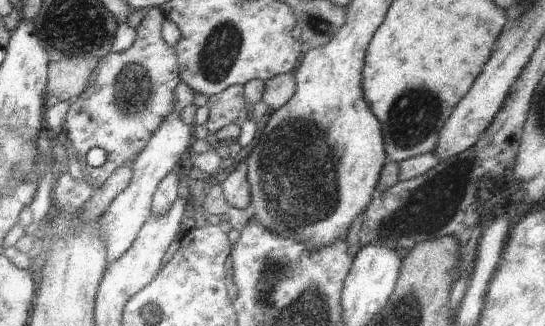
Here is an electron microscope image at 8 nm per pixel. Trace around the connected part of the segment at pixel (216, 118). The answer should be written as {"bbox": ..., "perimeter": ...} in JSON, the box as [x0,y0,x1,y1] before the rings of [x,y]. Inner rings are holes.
{"bbox":[205,85,250,133],"perimeter":[[[233,85],[220,94],[209,97],[209,121],[205,128],[216,133],[229,124],[241,126],[250,118],[249,103],[244,97],[244,85]]]}

